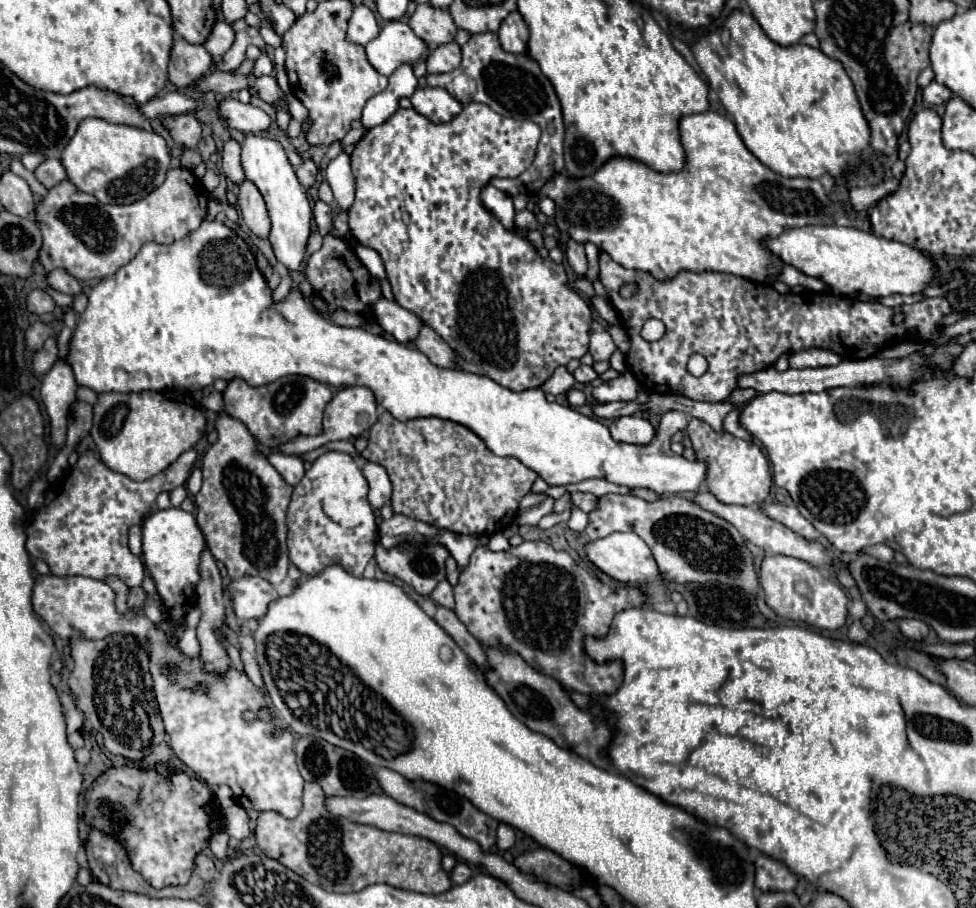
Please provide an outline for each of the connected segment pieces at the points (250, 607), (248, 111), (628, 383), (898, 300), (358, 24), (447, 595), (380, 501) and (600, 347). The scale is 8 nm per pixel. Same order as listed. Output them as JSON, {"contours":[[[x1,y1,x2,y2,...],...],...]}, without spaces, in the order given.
{"contours":[[[243,576,239,580,231,580,227,592,231,594,233,612,237,614,237,618,259,620,261,616,265,616,269,602,279,598,273,586,259,576]],[[225,98,219,108,221,108,221,116,227,118,227,124,245,134,249,132,259,134,271,126,269,114,265,114,261,108,255,108,253,104,243,104,235,98]],[[625,370,617,378,603,382,597,388,593,388,593,398,601,404,619,402,619,400,635,400,637,390,639,390,637,378,629,370]],[[893,294,893,296,887,296,887,298,883,298,881,302,885,304,885,306,891,306,891,308,895,308,895,306,901,306,901,304,910,304,923,300,926,298,923,294,914,294,914,295,901,295,901,294]],[[355,6,353,8,353,16,349,18,349,30,347,30,347,40,353,44,361,44,365,46,367,42,371,42,379,32,377,20,373,16,373,12,367,6]],[[441,580,437,584,437,588,431,592,431,598,433,598,435,604,441,604,445,608,455,608,455,602,453,602,453,586,447,580]],[[365,462,363,466,363,476,369,482,369,504,373,508,383,508,385,504,391,502,391,480,379,464]],[[595,324,589,340,589,354,593,356,595,362,599,360,609,360,611,354,615,352,615,342,611,340,611,334,605,330,603,324]]]}

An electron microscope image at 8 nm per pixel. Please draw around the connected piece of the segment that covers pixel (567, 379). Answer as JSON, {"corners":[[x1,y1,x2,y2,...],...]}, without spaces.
{"corners":[[557,368,555,374,545,384,545,388,555,396,569,392,573,386,575,386,575,378,567,372,567,368]]}

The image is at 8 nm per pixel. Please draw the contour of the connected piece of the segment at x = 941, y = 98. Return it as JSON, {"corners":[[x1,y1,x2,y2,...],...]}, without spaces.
{"corners":[[931,82,927,88,923,88,923,102,929,106,937,106,937,104,945,104,951,98,951,90,939,82]]}

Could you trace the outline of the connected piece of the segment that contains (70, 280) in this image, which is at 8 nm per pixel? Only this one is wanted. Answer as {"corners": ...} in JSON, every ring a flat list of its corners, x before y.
{"corners":[[65,270,49,272,47,280,49,280,49,286,57,292,63,292,63,294,69,294,69,296,77,296,77,294,83,292,83,284,77,278,69,276]]}

